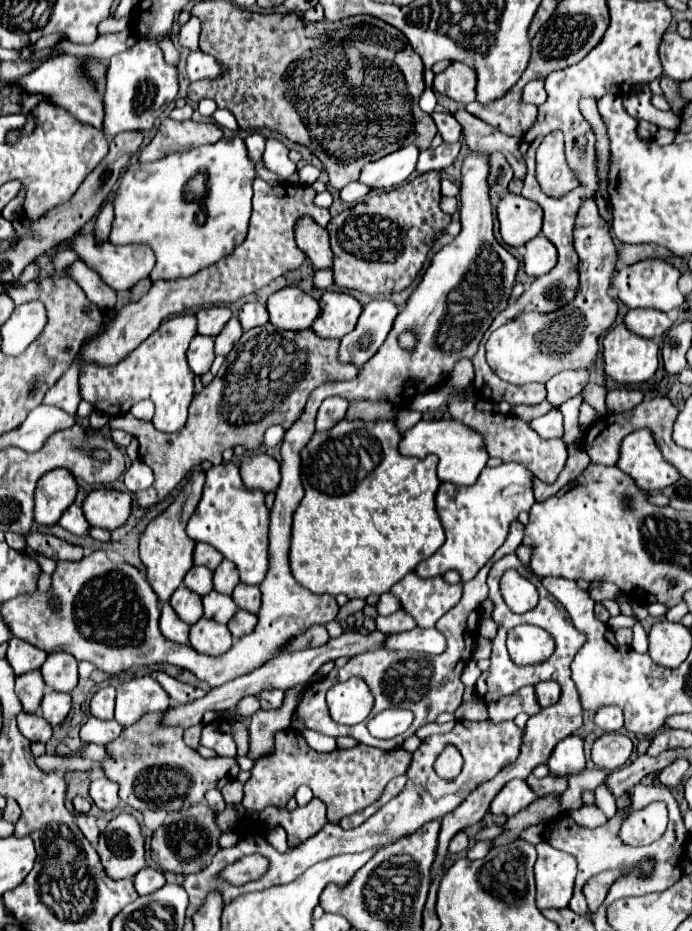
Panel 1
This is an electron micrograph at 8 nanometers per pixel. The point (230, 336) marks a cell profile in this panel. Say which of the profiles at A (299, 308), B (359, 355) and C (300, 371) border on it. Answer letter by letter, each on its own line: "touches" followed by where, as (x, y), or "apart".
A: apart
B: apart
C: touches (235, 343)

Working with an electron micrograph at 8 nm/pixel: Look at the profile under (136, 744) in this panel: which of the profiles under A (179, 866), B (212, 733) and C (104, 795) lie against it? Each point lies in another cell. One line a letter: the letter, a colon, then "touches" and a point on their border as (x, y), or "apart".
A: touches (196, 803)
B: touches (225, 756)
C: touches (112, 781)

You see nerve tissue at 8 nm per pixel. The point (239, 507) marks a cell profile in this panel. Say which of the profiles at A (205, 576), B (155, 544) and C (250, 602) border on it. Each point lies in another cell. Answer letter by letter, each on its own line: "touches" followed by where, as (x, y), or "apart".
A: apart
B: touches (194, 511)
C: touches (248, 583)

